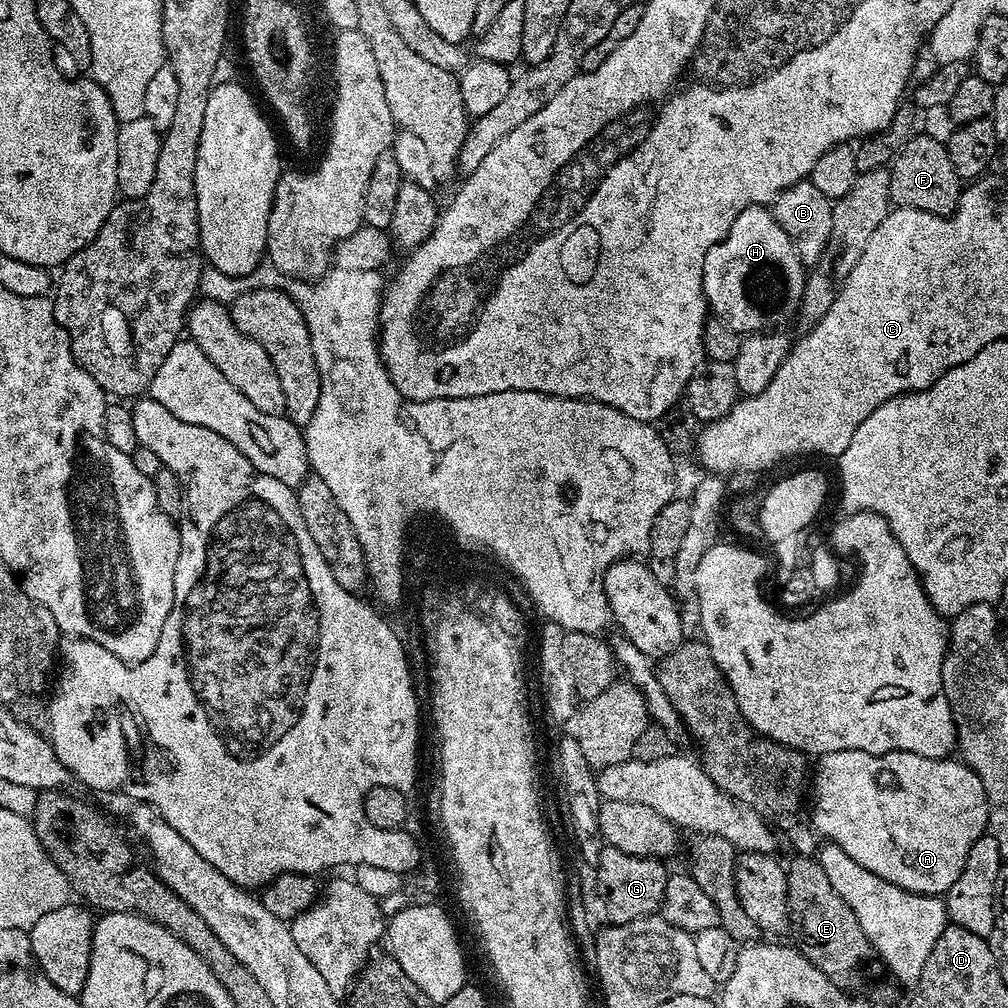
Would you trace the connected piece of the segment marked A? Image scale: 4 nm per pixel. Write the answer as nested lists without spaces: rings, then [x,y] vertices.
[[[838,750],[819,757],[810,784],[810,823],[825,841],[836,844],[858,866],[866,866],[878,878],[907,892],[940,896],[962,874],[970,846],[985,835],[988,827],[988,799],[980,776],[956,758],[935,760],[913,752],[887,752],[875,756],[862,750]]]

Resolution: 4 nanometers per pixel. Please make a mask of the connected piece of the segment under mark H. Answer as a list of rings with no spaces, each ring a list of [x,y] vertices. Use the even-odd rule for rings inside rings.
[[[752,204],[730,226],[726,238],[710,246],[702,272],[704,298],[711,315],[730,330],[759,334],[776,330],[801,311],[806,287],[806,265],[800,260],[794,242],[778,226],[767,207]]]

